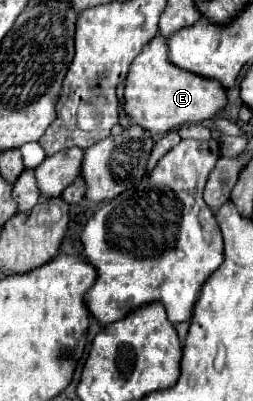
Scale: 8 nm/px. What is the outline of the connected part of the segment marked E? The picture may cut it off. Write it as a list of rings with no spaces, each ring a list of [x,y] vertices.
[[[162,34],[152,38],[152,42],[148,42],[148,46],[144,46],[144,50],[132,62],[124,86],[124,98],[126,116],[152,134],[162,134],[176,126],[198,124],[202,120],[216,118],[228,102],[226,88],[218,80],[180,70],[170,62],[168,44]]]

